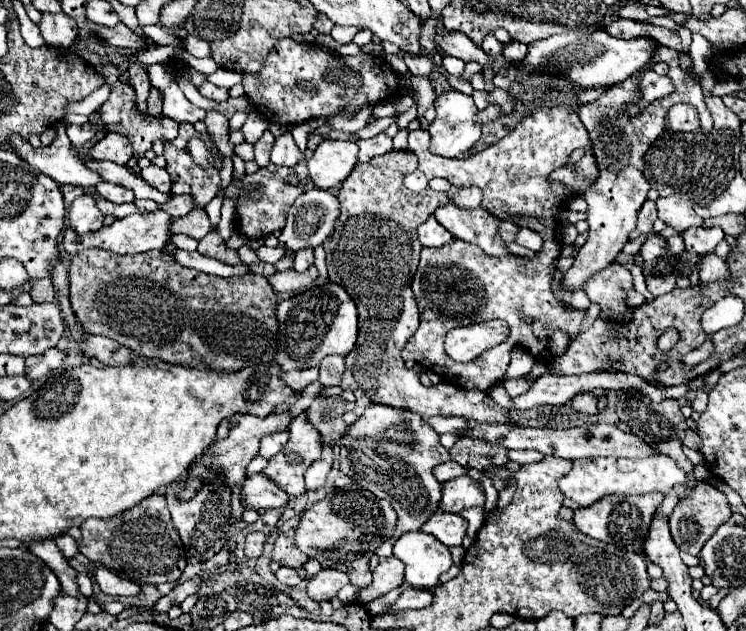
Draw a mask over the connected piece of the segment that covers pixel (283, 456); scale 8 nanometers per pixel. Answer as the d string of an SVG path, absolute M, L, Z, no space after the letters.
M300 415L292 421L288 445L268 461L268 467L262 471L270 481L276 481L290 497L298 497L306 491L304 471L320 459L320 433L312 427L310 421Z

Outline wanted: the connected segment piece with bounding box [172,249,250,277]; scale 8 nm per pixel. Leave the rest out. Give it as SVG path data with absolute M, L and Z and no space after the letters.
M178 249L172 257L174 257L180 265L184 265L184 267L192 267L192 269L198 269L198 271L204 271L204 273L210 273L210 275L218 275L218 277L244 275L246 271L250 273L248 265L244 265L244 263L226 265L226 263L222 263L222 261L218 261L218 259L200 255L198 251L182 251L182 249Z

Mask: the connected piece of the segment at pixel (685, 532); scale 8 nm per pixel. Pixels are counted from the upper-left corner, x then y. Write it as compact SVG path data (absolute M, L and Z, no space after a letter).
M706 481L698 483L692 493L682 499L676 509L672 511L670 515L670 531L672 531L672 539L674 543L682 549L682 551L688 551L690 555L698 555L700 549L704 547L704 543L716 533L716 529L720 525L724 525L728 519L730 519L730 507L728 507L728 501L724 497L724 493L720 493L718 489L714 489L712 485L708 485Z

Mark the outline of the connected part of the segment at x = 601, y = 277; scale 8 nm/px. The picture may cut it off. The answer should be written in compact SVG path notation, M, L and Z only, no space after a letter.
M610 263L602 269L602 273L592 275L584 287L590 301L602 307L600 317L610 321L632 319L632 309L624 303L624 293L628 289L632 289L632 275L618 263Z

